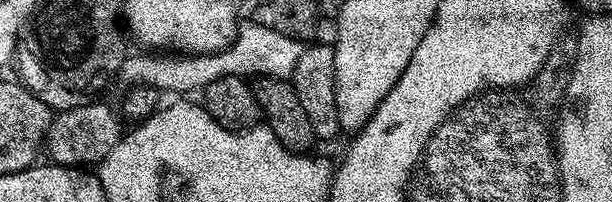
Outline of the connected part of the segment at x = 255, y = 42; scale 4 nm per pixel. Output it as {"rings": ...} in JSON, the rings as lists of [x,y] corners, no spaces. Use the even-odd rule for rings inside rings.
{"rings":[[[255,19],[250,25],[242,24],[237,30],[237,37],[227,49],[217,53],[195,53],[192,55],[145,55],[149,57],[126,56],[121,64],[120,80],[129,81],[133,85],[149,85],[162,95],[193,95],[193,92],[204,91],[215,79],[223,79],[227,75],[244,77],[292,78],[295,63],[299,63],[303,45],[298,38],[279,35],[279,31],[271,31],[271,27],[263,27]]]}

